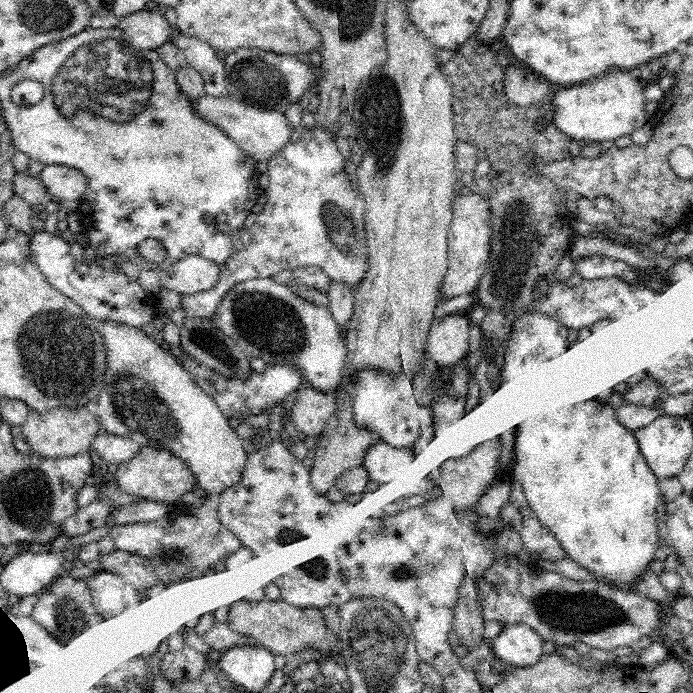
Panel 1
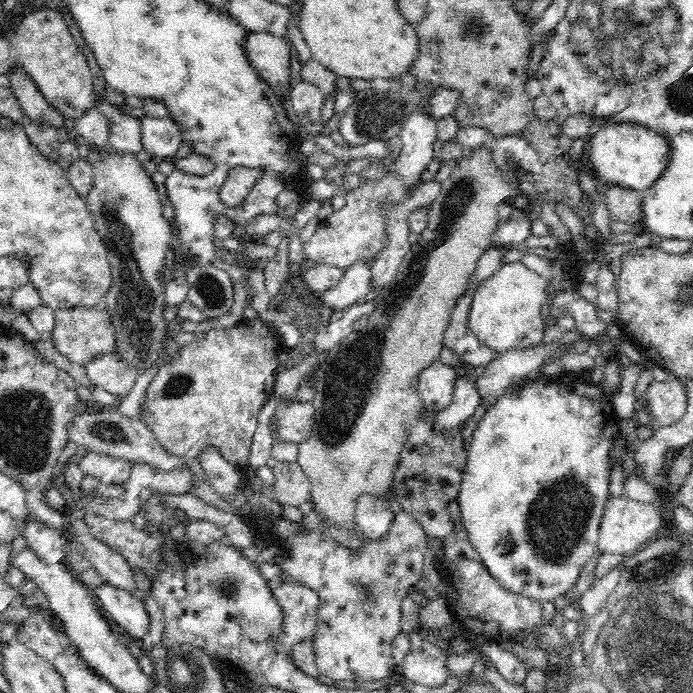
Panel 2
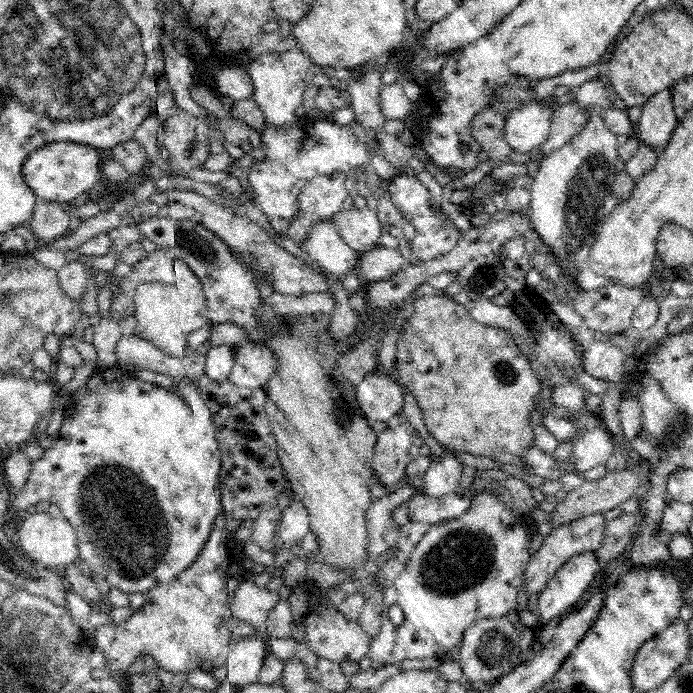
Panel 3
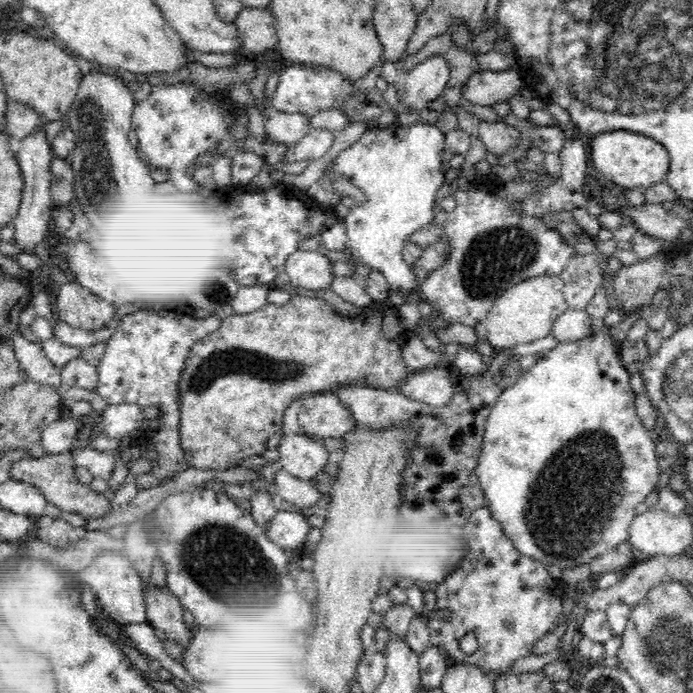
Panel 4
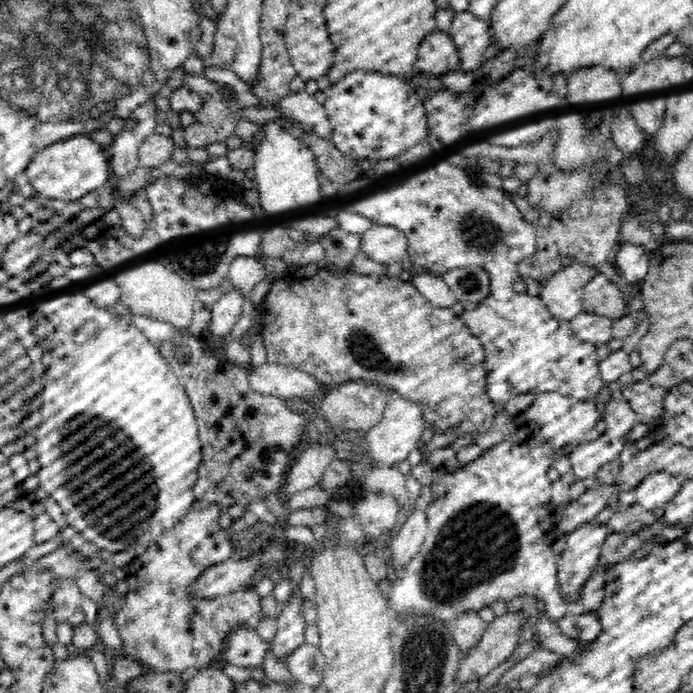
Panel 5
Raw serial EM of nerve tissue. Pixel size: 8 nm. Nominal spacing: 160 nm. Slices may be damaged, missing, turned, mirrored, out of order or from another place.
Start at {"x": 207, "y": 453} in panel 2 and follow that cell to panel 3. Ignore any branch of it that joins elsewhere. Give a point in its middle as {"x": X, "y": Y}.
{"x": 442, "y": 479}

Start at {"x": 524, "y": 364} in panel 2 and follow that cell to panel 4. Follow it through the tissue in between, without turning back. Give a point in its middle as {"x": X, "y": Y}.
{"x": 573, "y": 324}

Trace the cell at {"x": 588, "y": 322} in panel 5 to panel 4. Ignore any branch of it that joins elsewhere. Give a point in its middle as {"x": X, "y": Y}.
{"x": 79, "y": 338}

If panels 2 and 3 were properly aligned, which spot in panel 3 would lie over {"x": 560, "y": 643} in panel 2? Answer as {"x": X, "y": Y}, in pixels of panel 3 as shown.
{"x": 125, "y": 650}

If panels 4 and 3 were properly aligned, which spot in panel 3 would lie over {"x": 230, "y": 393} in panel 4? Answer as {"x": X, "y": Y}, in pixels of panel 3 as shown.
{"x": 461, "y": 379}

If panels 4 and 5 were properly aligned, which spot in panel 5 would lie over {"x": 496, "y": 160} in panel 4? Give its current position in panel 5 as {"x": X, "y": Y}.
{"x": 202, "y": 178}

